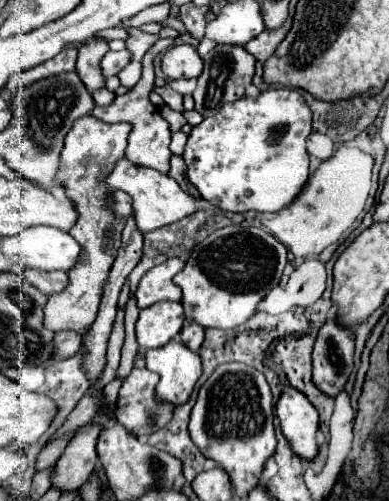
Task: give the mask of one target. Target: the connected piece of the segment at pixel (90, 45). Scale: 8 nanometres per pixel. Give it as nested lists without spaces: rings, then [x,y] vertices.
[[[89,39],[81,49],[77,57],[77,73],[79,79],[85,83],[85,87],[93,93],[95,89],[105,87],[103,69],[99,69],[99,61],[107,53],[107,41],[105,39]]]

